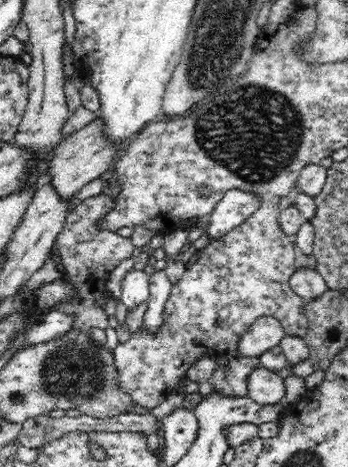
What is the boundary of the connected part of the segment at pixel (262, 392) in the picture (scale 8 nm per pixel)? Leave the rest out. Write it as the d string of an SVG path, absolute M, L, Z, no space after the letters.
M260 365L247 379L247 396L263 406L274 406L285 394L285 381L272 370Z

